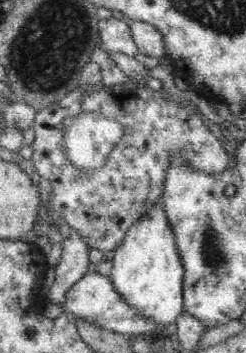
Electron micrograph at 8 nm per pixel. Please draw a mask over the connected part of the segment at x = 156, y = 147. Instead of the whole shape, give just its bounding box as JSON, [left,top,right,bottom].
[30,53,229,256]

